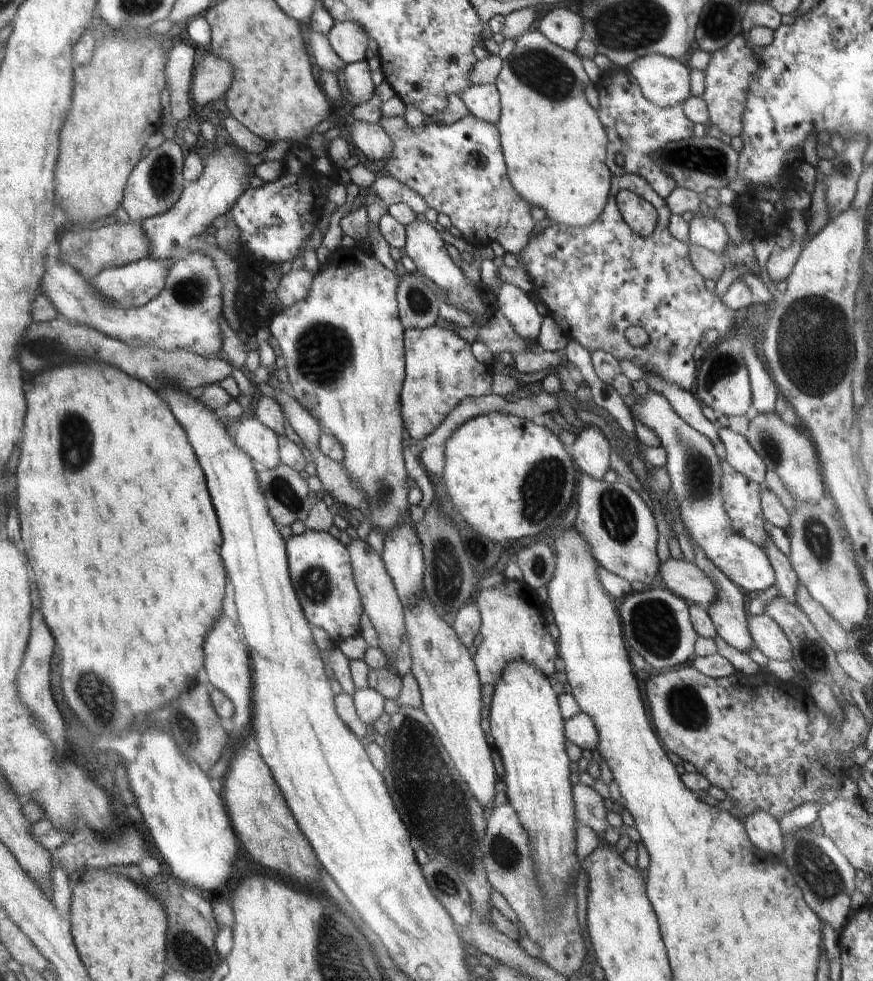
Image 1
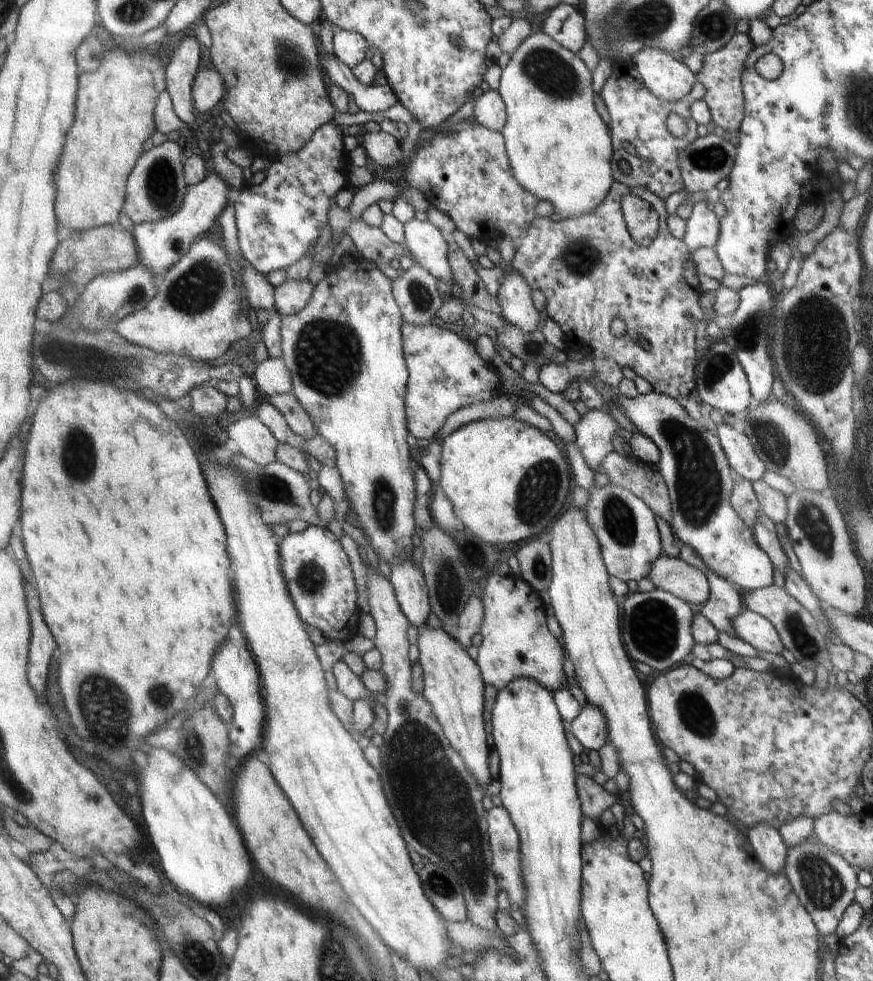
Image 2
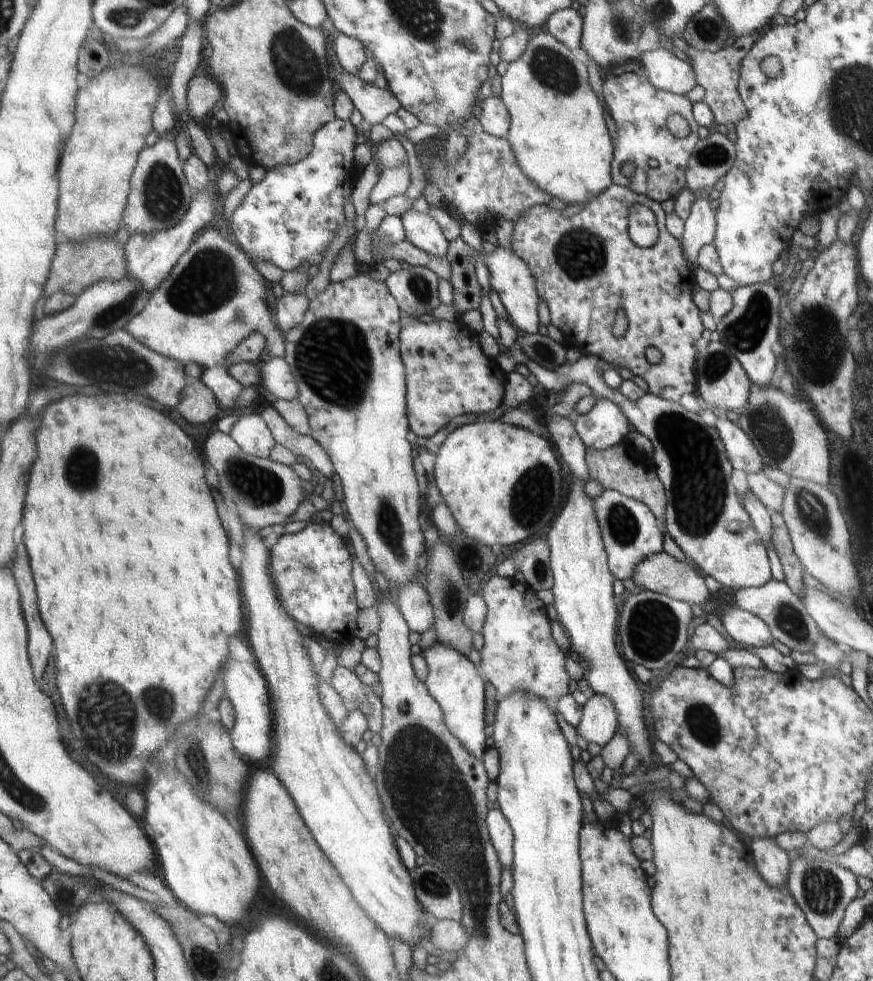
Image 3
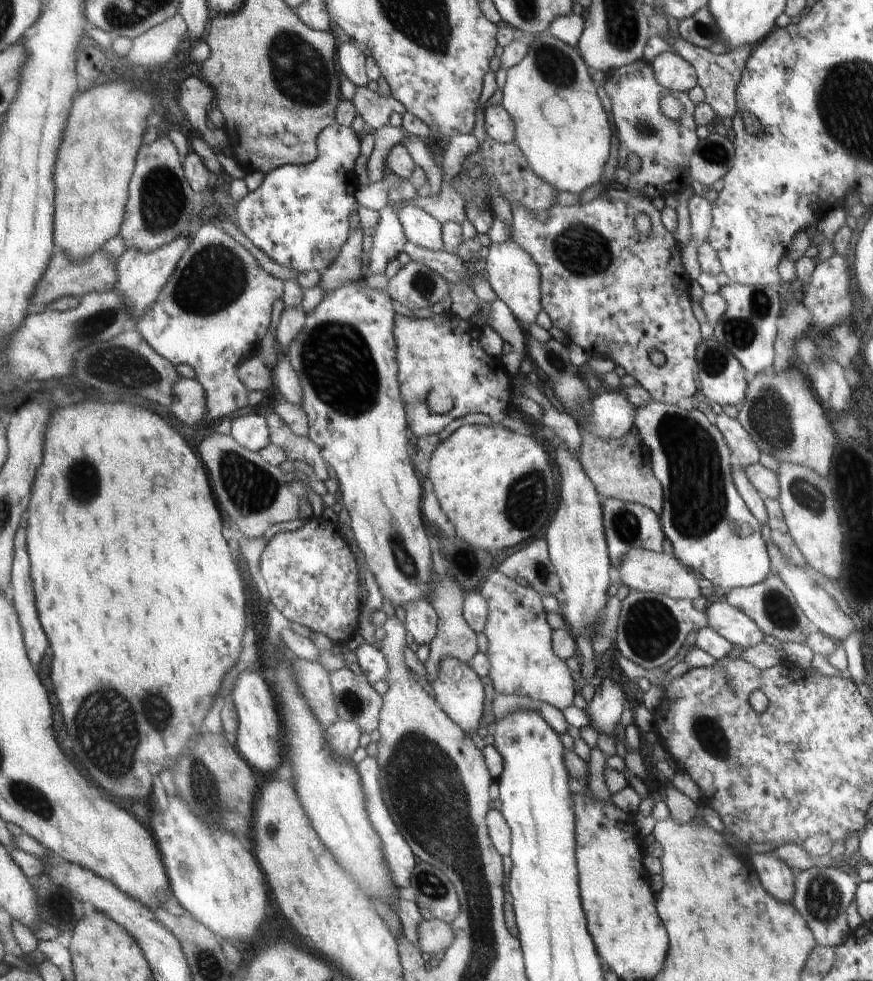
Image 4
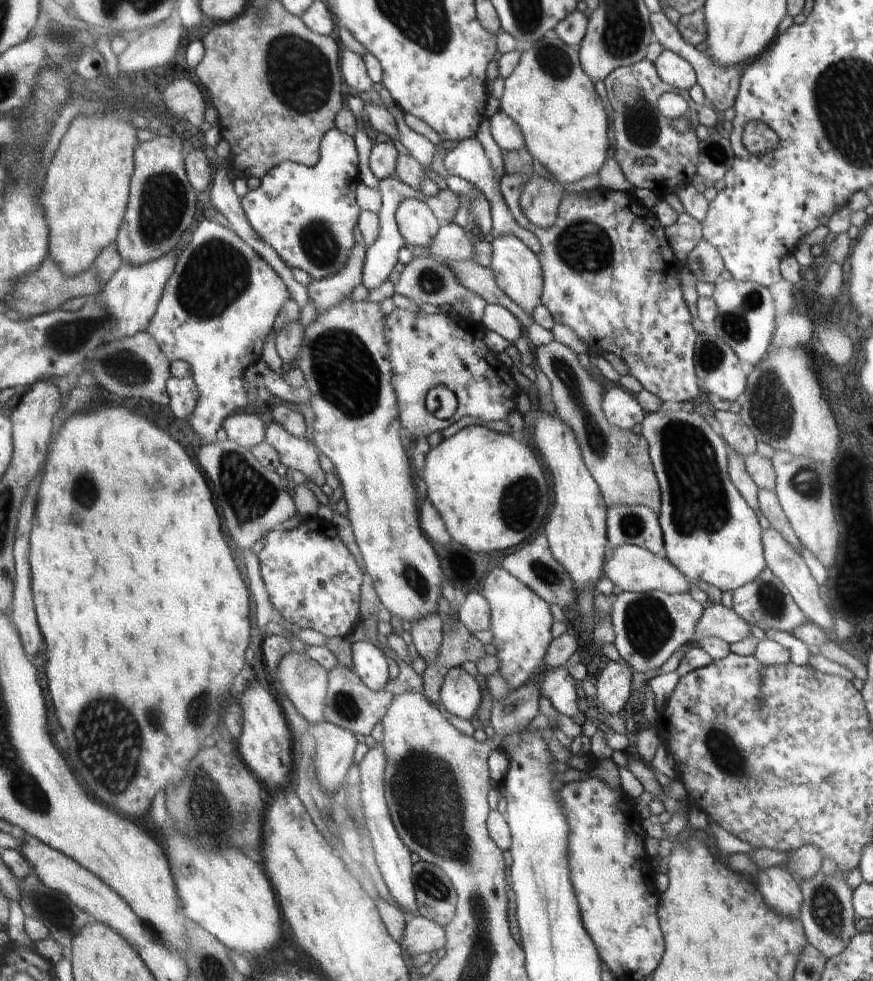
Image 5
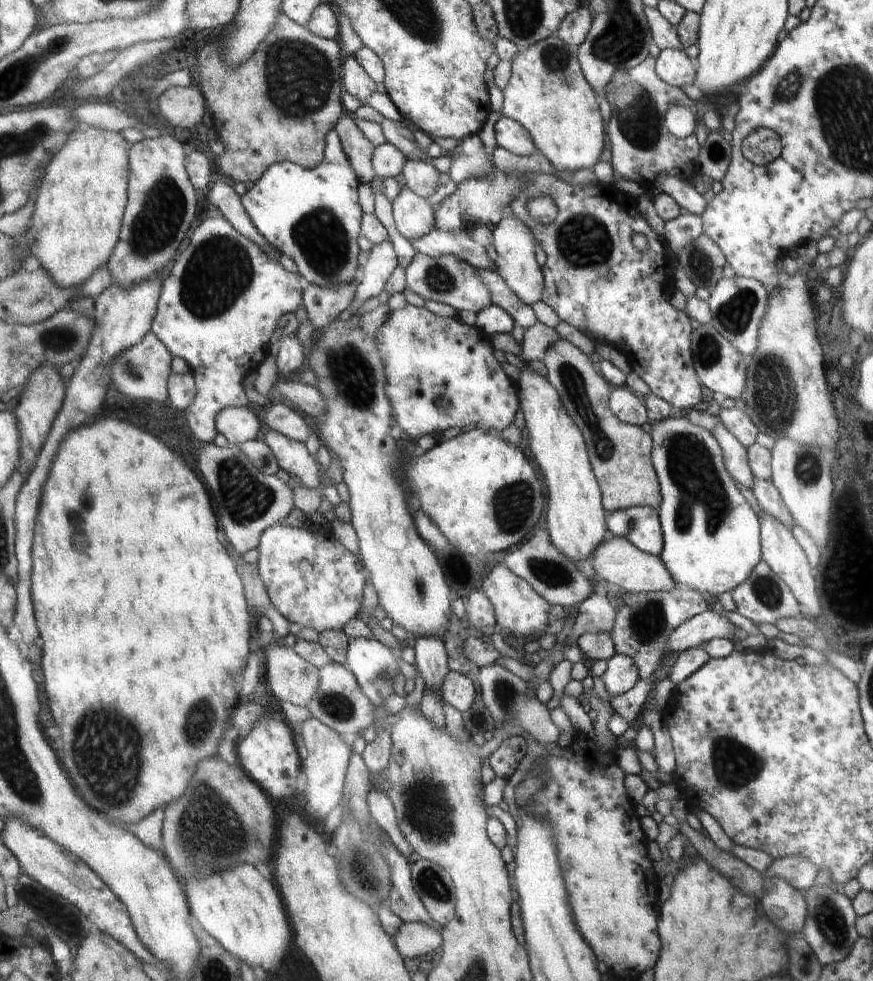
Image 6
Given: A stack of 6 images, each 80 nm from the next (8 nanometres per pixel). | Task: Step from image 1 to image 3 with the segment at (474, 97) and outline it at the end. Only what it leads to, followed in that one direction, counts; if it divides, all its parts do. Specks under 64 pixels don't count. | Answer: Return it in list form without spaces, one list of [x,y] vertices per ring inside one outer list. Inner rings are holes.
[[[493,94],[484,100],[480,123],[484,131],[495,137],[505,139],[511,128],[512,118],[508,107],[502,102],[501,97]]]

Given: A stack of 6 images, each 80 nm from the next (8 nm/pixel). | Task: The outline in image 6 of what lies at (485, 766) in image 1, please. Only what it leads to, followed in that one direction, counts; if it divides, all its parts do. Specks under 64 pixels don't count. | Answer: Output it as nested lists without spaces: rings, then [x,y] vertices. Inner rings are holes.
[[[448,671],[441,685],[441,698],[462,714],[468,712],[476,698],[472,682],[464,674]]]

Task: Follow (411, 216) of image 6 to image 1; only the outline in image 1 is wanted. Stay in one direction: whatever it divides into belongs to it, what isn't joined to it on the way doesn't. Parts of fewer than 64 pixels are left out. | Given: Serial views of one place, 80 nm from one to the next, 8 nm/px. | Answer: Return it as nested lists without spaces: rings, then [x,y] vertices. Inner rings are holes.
[[[414,221],[405,226],[405,235],[407,236],[407,240],[405,241],[405,248],[403,250],[404,254],[407,254],[410,257],[410,260],[413,260],[416,265],[418,274],[422,274],[422,276],[426,276],[426,278],[430,278],[438,288],[444,290],[447,293],[448,298],[450,299],[450,303],[456,307],[456,304],[464,303],[469,307],[469,311],[466,311],[473,318],[474,323],[476,322],[476,314],[474,312],[480,312],[480,314],[484,314],[486,312],[488,314],[488,304],[484,303],[481,299],[482,292],[476,294],[476,284],[475,286],[470,286],[468,282],[466,282],[466,278],[464,278],[464,274],[462,274],[462,270],[454,264],[454,261],[448,256],[448,252],[446,252],[446,245],[444,244],[444,240],[440,238],[440,234],[436,234],[436,230],[428,224],[428,221],[420,222]]]

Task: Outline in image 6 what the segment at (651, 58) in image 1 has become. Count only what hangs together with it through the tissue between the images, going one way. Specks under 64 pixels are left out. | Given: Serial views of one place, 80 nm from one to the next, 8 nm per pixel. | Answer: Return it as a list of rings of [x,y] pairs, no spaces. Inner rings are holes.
[[[679,48],[661,49],[655,60],[657,74],[675,87],[693,84],[696,80],[696,58],[691,59]]]

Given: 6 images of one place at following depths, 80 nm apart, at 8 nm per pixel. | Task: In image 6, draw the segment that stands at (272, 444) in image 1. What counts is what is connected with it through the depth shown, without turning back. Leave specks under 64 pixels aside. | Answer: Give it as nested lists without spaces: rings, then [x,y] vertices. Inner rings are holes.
[[[229,406],[218,416],[217,425],[232,445],[260,438],[263,432],[258,417],[247,406]]]

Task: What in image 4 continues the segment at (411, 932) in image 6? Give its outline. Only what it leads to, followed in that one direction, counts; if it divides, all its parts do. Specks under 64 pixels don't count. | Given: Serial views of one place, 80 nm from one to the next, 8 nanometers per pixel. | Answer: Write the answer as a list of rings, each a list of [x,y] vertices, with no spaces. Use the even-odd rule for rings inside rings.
[[[423,919],[419,923],[419,955],[428,952],[434,956],[438,952],[445,952],[452,941],[451,923],[440,919]]]

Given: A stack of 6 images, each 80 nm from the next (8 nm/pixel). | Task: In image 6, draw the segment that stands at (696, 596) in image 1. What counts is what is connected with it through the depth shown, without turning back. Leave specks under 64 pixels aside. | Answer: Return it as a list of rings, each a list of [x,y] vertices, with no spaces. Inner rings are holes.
[[[611,534],[596,553],[589,558],[596,575],[607,583],[620,586],[628,593],[651,593],[654,591],[668,591],[677,588],[670,570],[658,555],[648,554],[634,546],[629,539]]]

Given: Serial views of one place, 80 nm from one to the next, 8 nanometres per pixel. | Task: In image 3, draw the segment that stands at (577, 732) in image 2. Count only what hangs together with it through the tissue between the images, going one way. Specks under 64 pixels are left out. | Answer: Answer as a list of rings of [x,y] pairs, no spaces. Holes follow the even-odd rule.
[[[594,693],[582,706],[582,718],[577,726],[577,732],[587,742],[594,742],[604,747],[619,726],[619,714],[611,698],[605,694]]]

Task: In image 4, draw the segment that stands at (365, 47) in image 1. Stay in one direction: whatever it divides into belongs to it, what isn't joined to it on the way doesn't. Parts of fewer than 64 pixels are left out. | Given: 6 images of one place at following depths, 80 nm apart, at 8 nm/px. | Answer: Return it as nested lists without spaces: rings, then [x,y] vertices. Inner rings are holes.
[[[342,34],[338,47],[338,64],[341,66],[344,78],[348,78],[356,87],[366,87],[370,82],[365,71],[364,54],[350,44]]]

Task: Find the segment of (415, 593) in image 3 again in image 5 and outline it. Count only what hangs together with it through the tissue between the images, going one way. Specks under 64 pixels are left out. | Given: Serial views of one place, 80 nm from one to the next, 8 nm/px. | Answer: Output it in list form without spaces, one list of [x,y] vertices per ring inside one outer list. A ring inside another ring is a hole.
[[[437,614],[429,615],[412,626],[412,642],[422,660],[430,663],[438,656],[443,639],[443,626]]]

